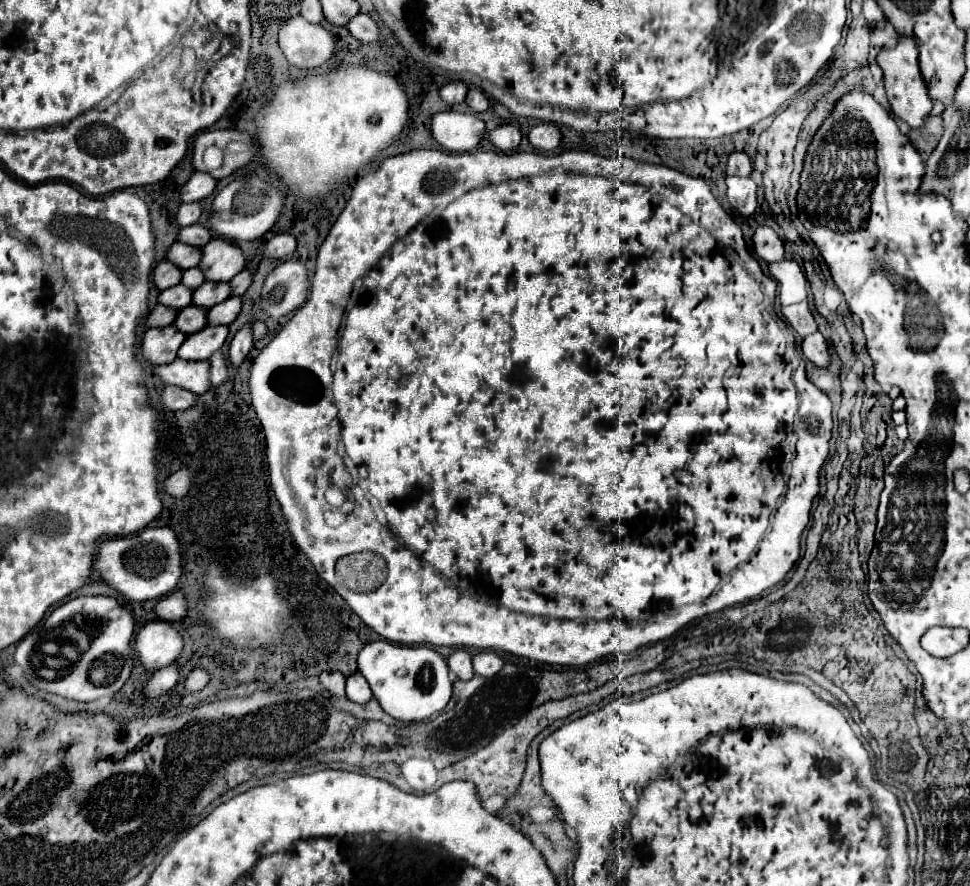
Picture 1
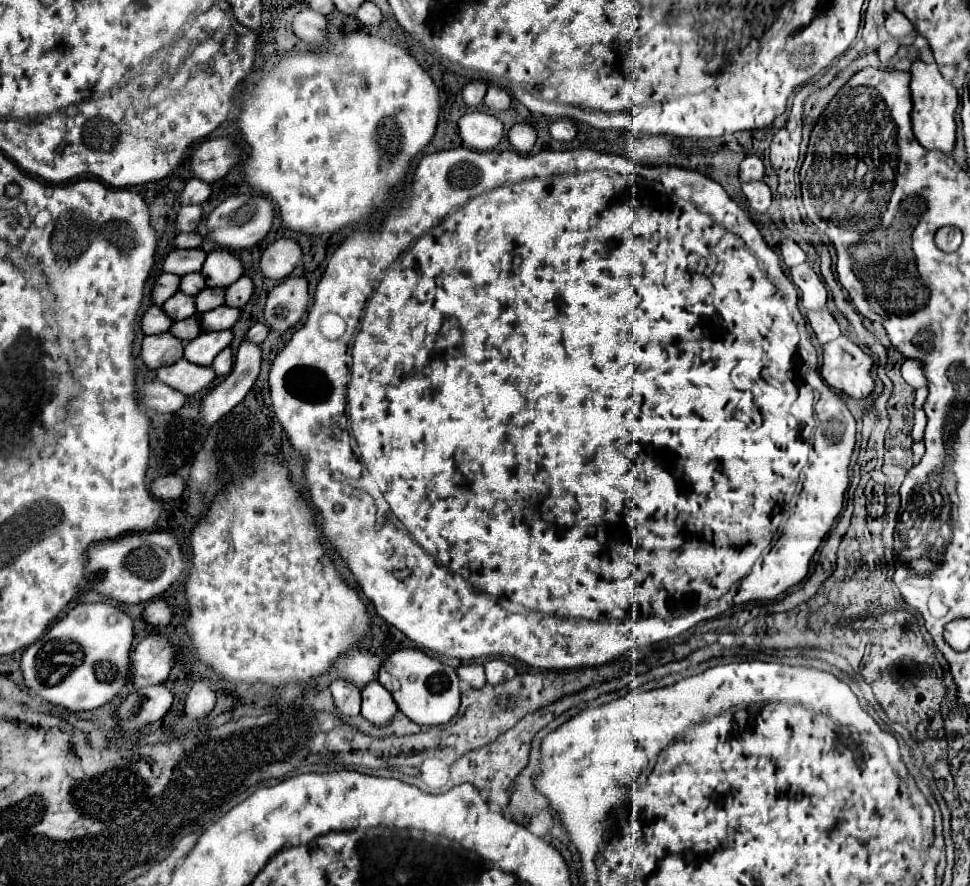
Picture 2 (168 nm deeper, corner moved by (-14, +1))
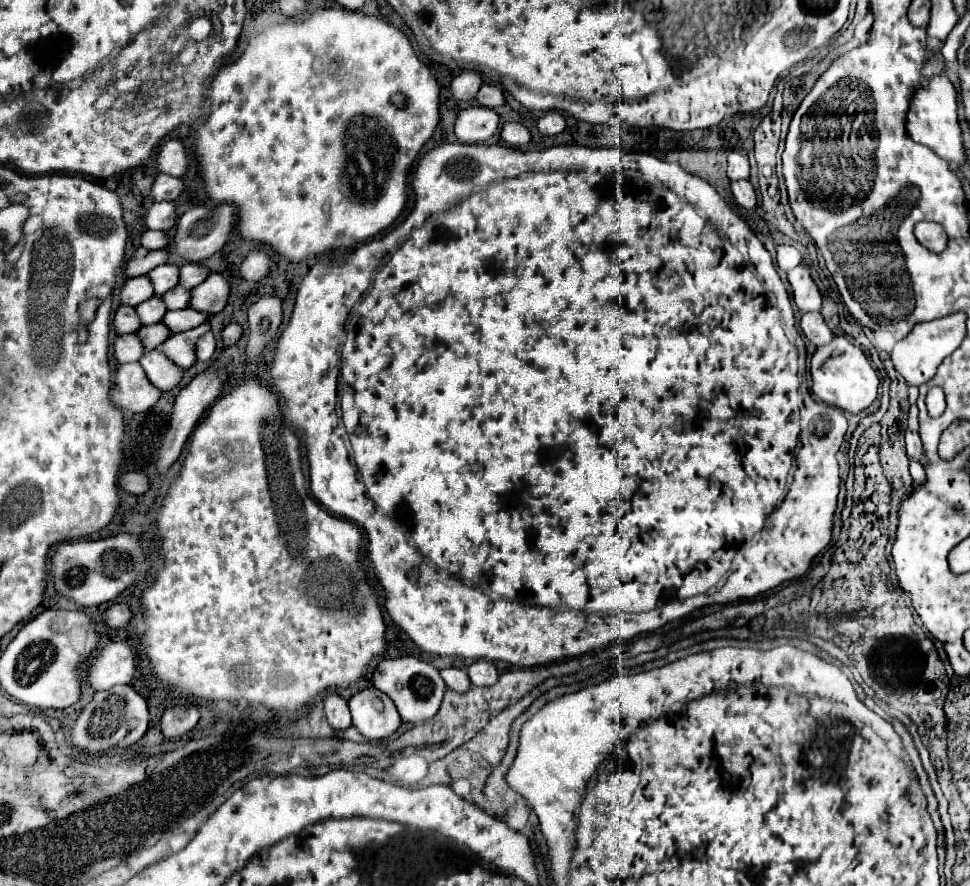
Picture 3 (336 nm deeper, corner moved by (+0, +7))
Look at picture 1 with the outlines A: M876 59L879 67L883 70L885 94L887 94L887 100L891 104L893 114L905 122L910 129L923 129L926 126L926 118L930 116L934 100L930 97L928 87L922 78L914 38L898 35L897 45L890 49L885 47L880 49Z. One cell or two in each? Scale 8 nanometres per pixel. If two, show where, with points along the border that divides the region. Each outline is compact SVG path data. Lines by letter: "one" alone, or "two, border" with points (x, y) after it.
A: one

